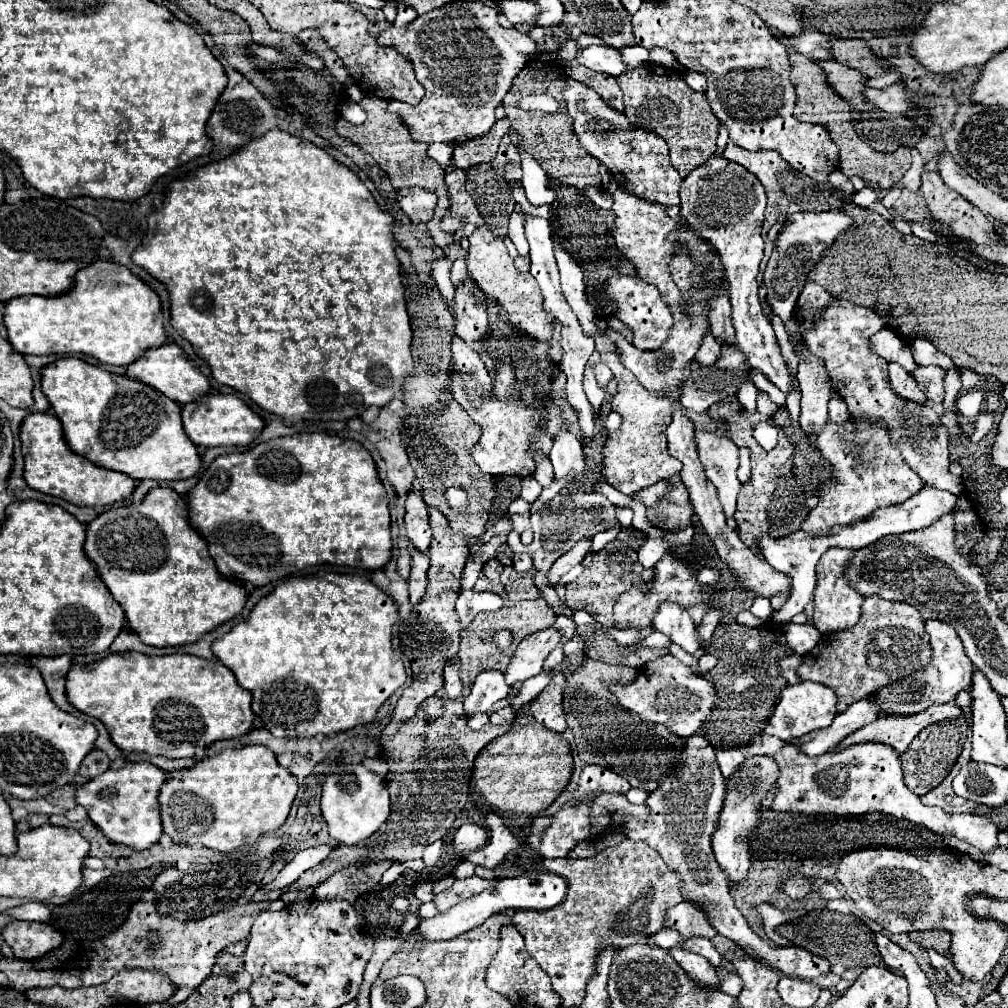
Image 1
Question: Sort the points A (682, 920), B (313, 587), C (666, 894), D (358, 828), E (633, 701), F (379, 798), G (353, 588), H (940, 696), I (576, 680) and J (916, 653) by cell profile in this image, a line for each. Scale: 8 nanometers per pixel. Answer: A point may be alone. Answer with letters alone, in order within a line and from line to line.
A
B G
C
D F
E
H
I
J

